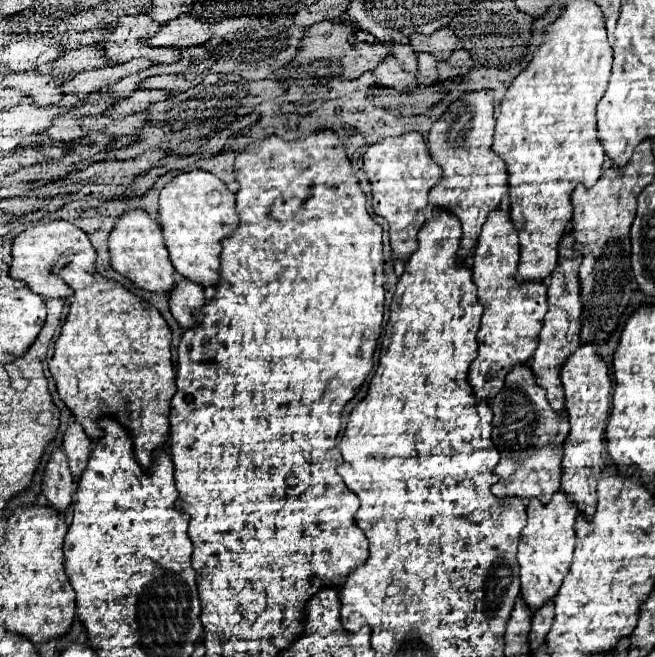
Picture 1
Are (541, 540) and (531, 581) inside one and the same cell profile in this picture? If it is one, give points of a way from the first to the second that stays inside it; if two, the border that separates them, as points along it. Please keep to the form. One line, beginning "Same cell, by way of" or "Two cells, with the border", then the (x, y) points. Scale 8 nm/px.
Same cell, by way of (538, 568), (526, 571)

